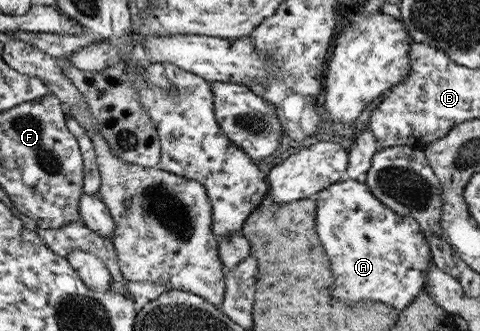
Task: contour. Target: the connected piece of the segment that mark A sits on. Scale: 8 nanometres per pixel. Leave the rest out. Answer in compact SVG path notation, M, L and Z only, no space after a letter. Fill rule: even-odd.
M342 179L314 196L318 205L316 230L324 250L331 259L332 296L350 305L363 300L381 302L403 311L424 290L433 269L431 247L415 218L396 213L377 198L363 180Z

